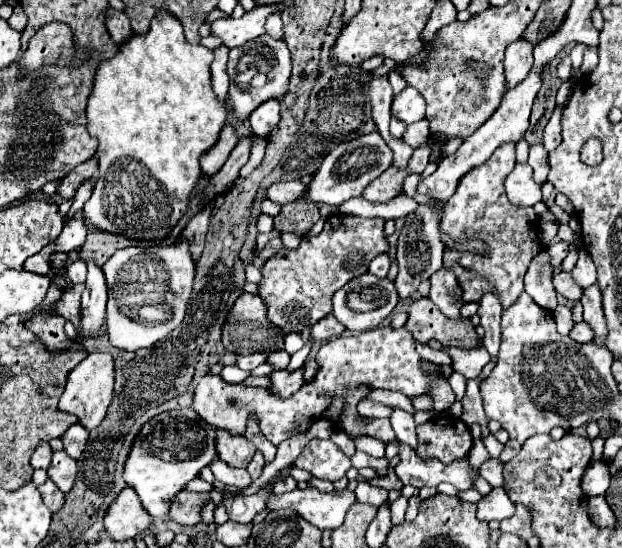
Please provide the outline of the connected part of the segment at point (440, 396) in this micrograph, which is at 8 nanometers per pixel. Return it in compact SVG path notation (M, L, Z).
M436 376L436 388L432 388L428 394L434 398L436 412L446 412L456 402L456 394L452 392L450 384L446 380L442 380L440 376Z

